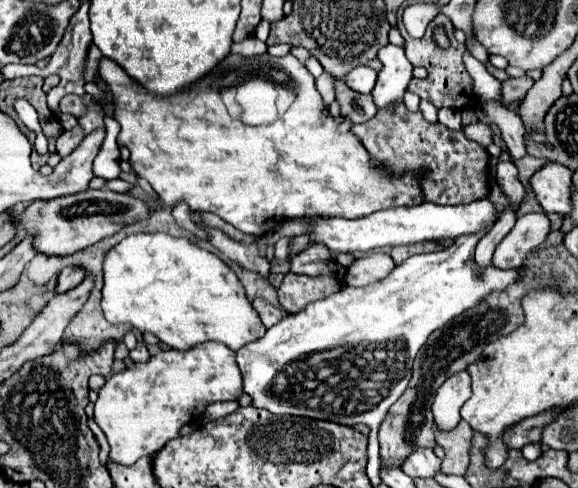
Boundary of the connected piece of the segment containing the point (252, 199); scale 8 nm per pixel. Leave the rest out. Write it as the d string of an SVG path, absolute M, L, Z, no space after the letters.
M267 54L261 56L256 63L260 63L262 77L270 81L286 77L294 87L296 99L288 107L288 111L272 125L250 127L234 119L222 103L222 65L200 83L192 85L192 89L188 87L176 93L172 105L172 99L152 95L136 81L132 81L116 61L108 57L100 59L98 73L104 87L112 95L114 119L122 127L118 133L118 145L130 151L130 165L134 173L138 173L154 187L166 207L176 207L180 201L186 201L192 211L212 211L236 229L260 237L266 231L268 223L278 223L294 217L322 215L356 219L384 207L422 203L418 179L412 175L384 177L378 165L370 159L368 151L360 145L360 139L352 135L352 122L342 116L334 118L326 111L322 97L314 87L314 77L306 67L302 67L296 57L274 57Z

